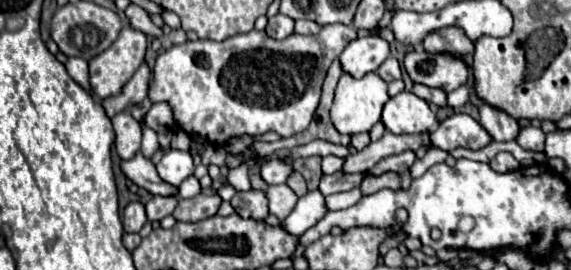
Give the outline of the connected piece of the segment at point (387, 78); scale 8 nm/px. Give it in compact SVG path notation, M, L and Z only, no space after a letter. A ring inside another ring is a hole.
M386 58L384 64L378 68L378 74L382 76L384 82L392 82L392 80L398 80L400 78L400 64L396 58Z

